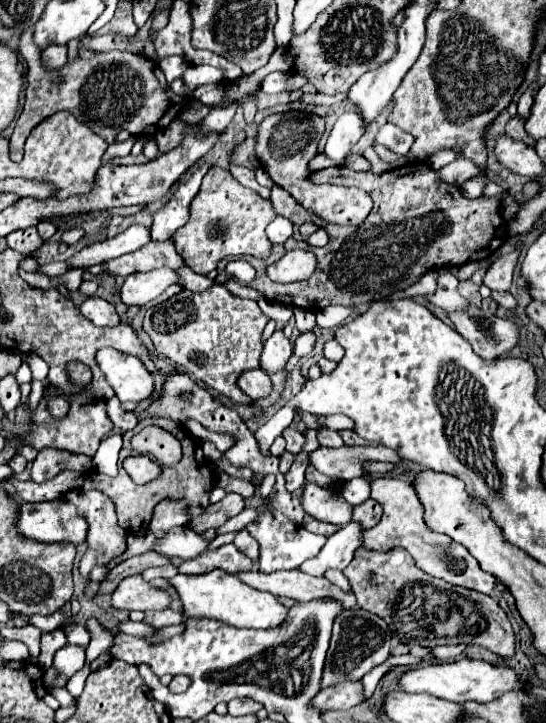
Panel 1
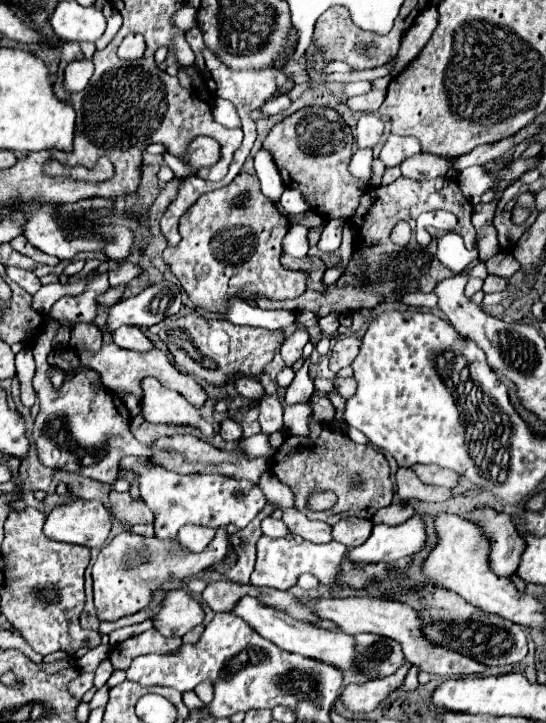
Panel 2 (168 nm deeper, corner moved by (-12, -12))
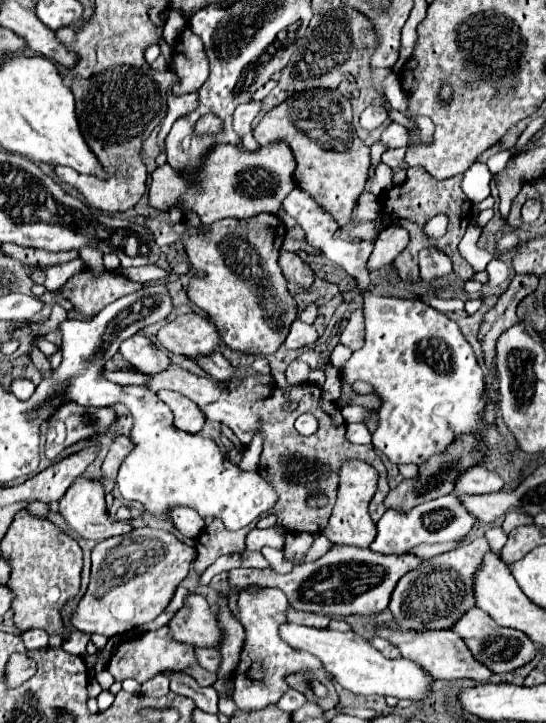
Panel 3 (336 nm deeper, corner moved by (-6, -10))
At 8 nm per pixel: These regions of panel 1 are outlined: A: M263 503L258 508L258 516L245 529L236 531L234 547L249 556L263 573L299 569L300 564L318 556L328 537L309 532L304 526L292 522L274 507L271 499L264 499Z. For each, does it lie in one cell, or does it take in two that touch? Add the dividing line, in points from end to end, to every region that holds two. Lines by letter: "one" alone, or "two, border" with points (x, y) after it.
A: two, border (244, 529), (257, 541), (259, 546), (256, 564)

